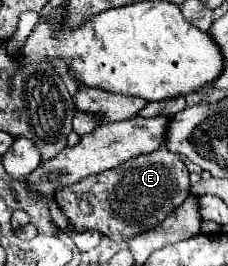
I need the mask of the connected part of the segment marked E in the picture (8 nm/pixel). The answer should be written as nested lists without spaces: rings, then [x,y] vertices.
[[[160,147],[148,155],[128,159],[116,169],[90,175],[70,187],[56,191],[60,209],[68,215],[76,231],[100,231],[114,241],[126,241],[148,229],[154,229],[172,209],[190,195],[188,169],[180,155]]]

